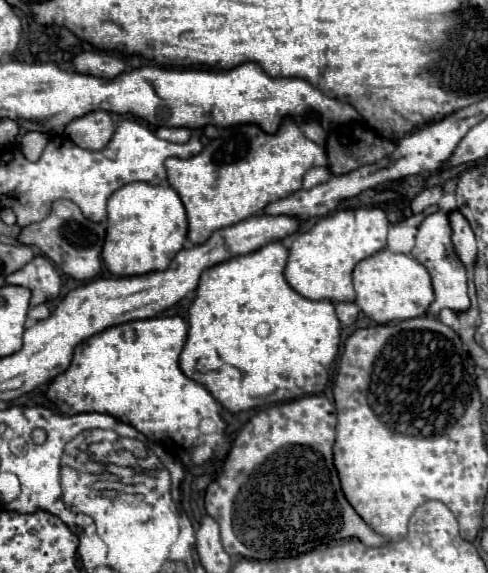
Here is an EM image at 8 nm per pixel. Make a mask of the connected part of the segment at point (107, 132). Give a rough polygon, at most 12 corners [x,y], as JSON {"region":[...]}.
{"region":[[104,110],[72,120],[64,134],[86,150],[102,150],[114,134]]}

